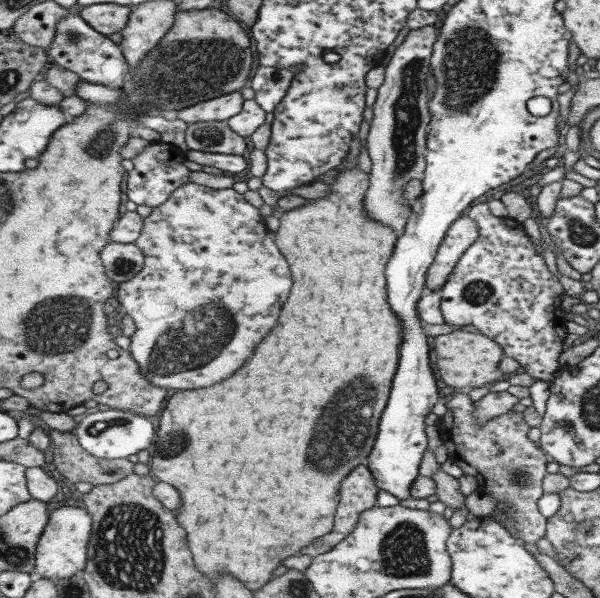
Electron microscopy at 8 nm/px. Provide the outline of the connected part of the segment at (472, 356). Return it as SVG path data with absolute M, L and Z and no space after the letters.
M454 329L450 333L434 336L432 351L436 355L437 377L448 385L448 387L470 387L476 389L484 384L491 385L501 379L501 371L498 368L499 361L504 357L501 347L490 338L482 334L462 332Z

